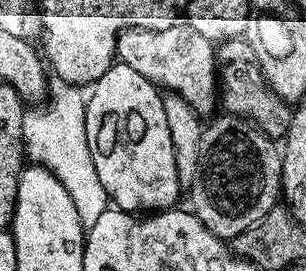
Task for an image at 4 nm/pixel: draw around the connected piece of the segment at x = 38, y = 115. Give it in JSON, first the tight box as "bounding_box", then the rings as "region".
{"bounding_box":[23,79,111,227],"region":[[[53,79],[48,82],[47,96],[40,103],[34,104],[32,107],[26,108],[25,118],[23,119],[23,140],[25,141],[25,156],[32,164],[41,165],[44,169],[50,169],[51,172],[59,179],[59,183],[63,183],[63,187],[67,187],[67,195],[71,195],[71,203],[75,203],[75,211],[79,211],[79,219],[82,225],[88,227],[95,223],[95,219],[99,219],[99,215],[103,215],[105,209],[110,208],[111,202],[107,191],[103,187],[103,183],[99,183],[99,175],[95,171],[95,159],[91,159],[91,147],[87,143],[87,127],[85,126],[85,102],[86,94],[80,85],[69,85],[63,80]]]}

